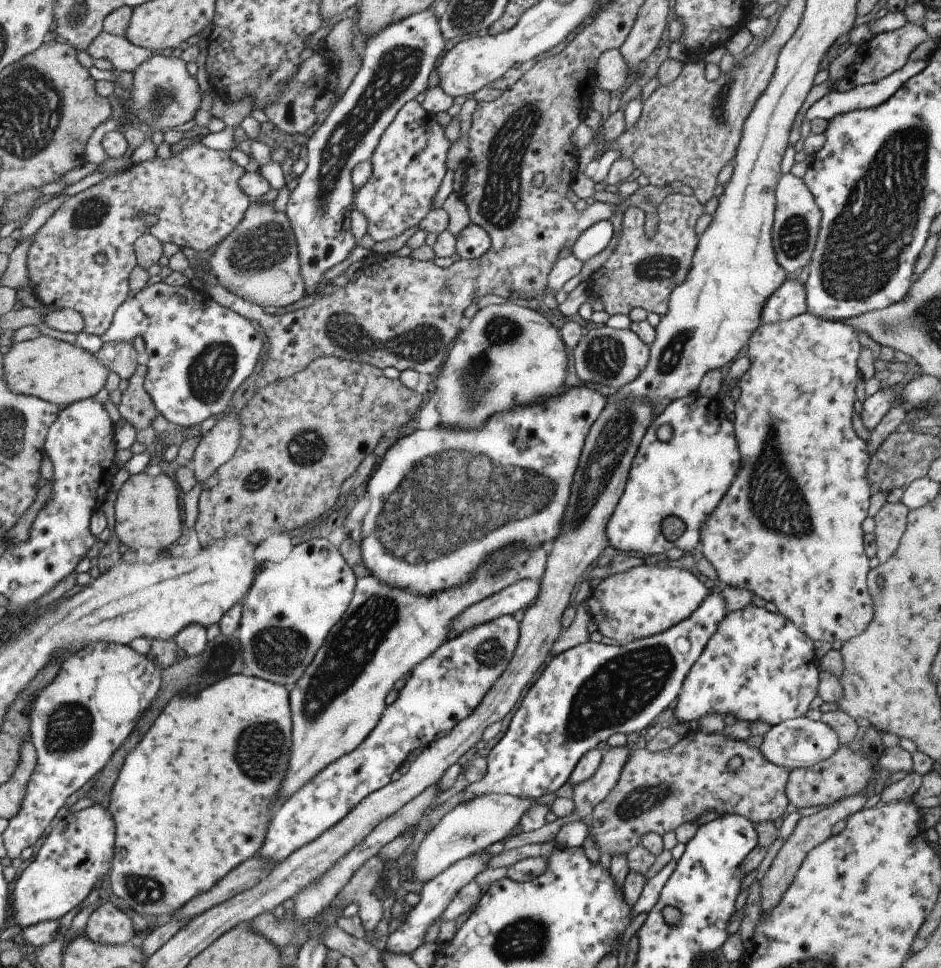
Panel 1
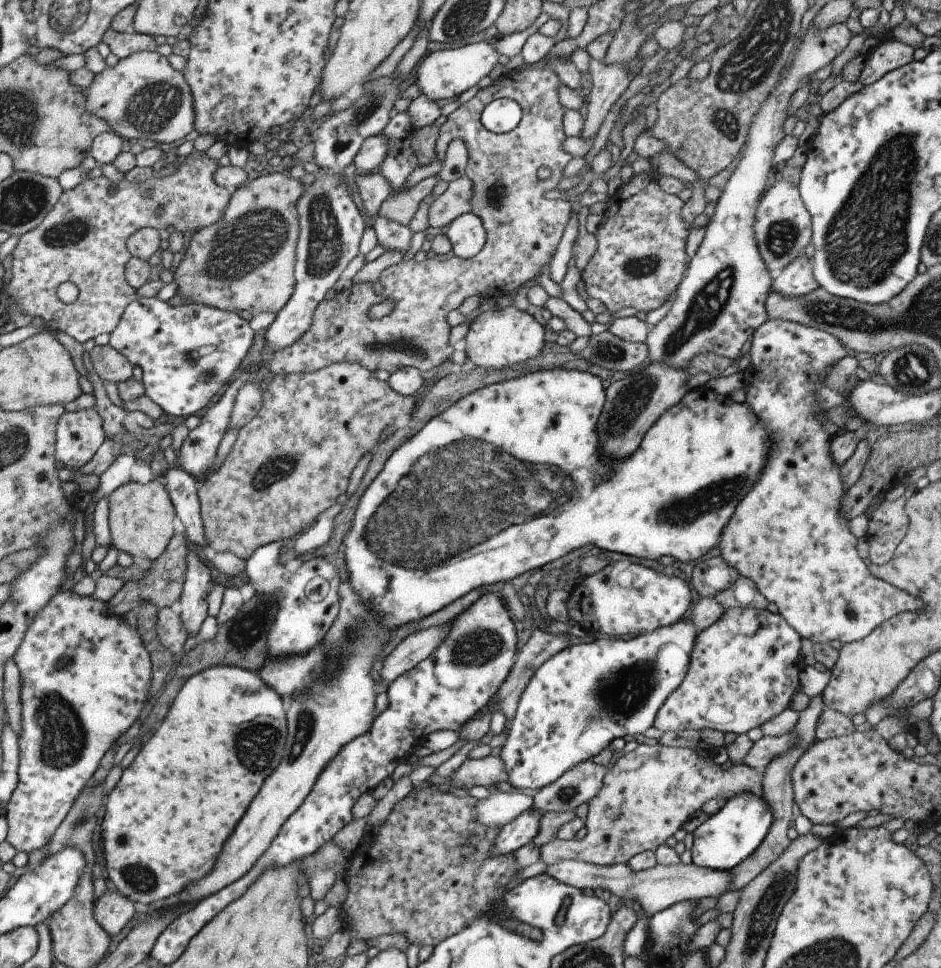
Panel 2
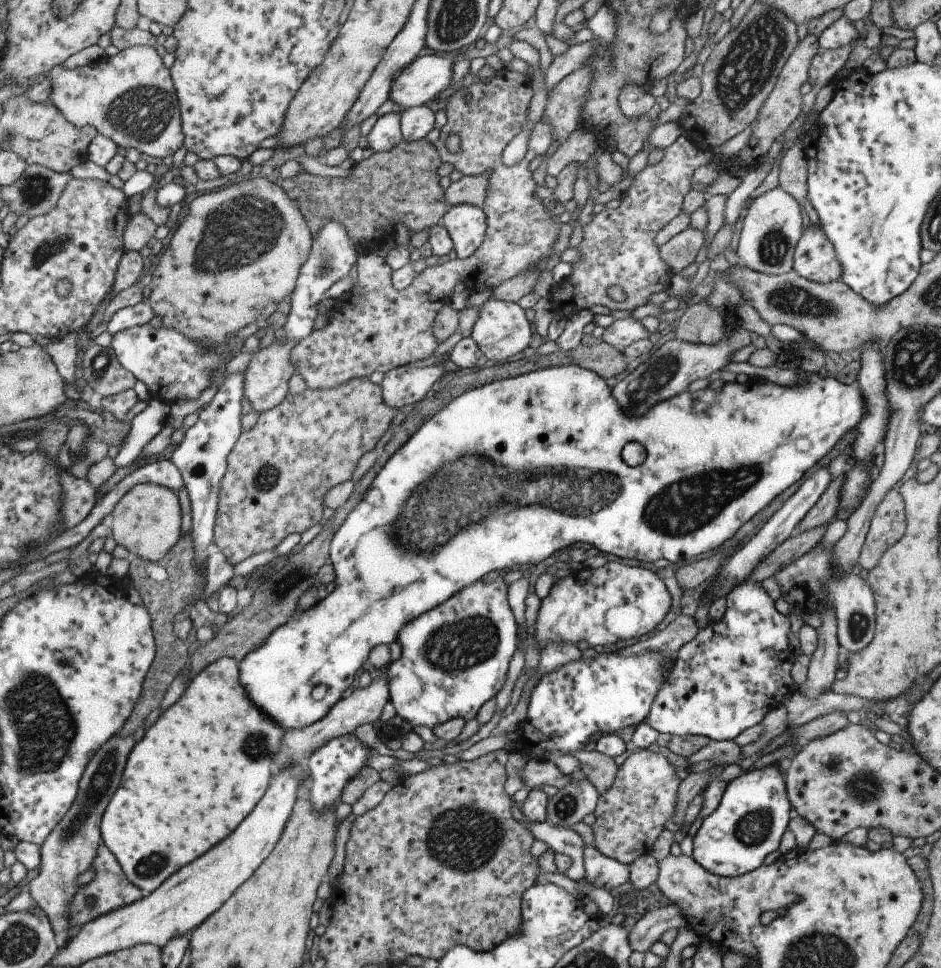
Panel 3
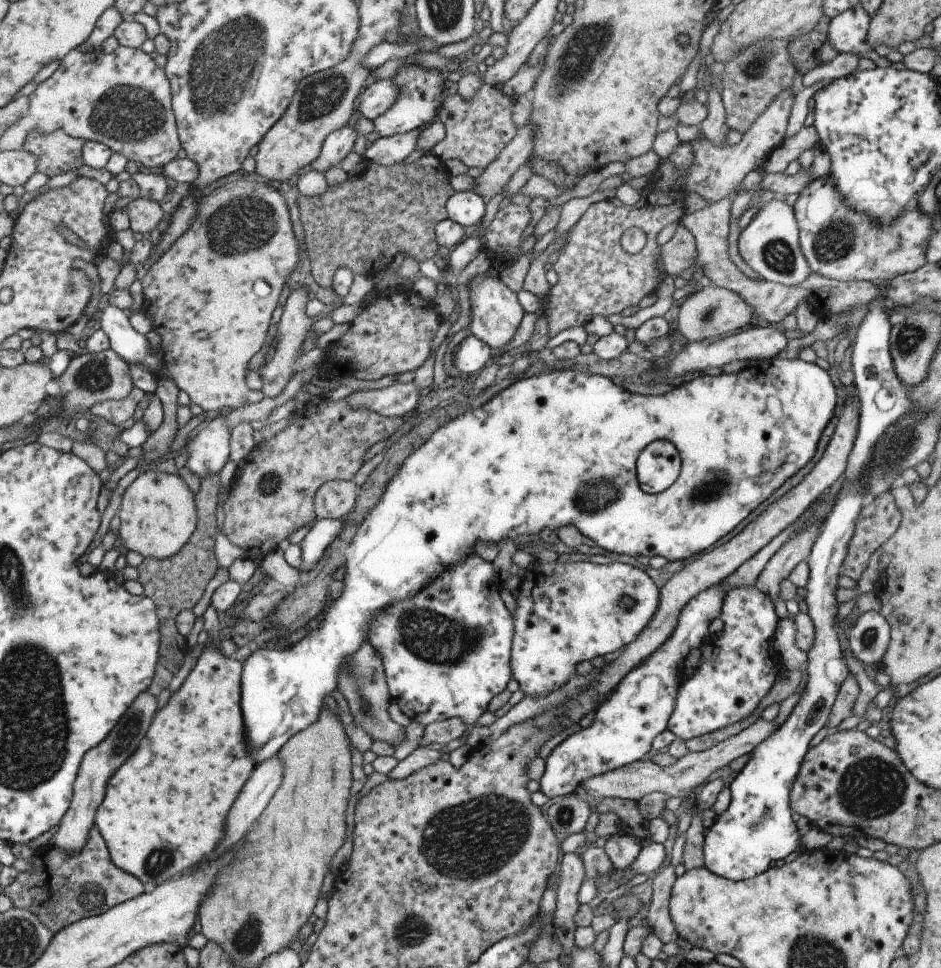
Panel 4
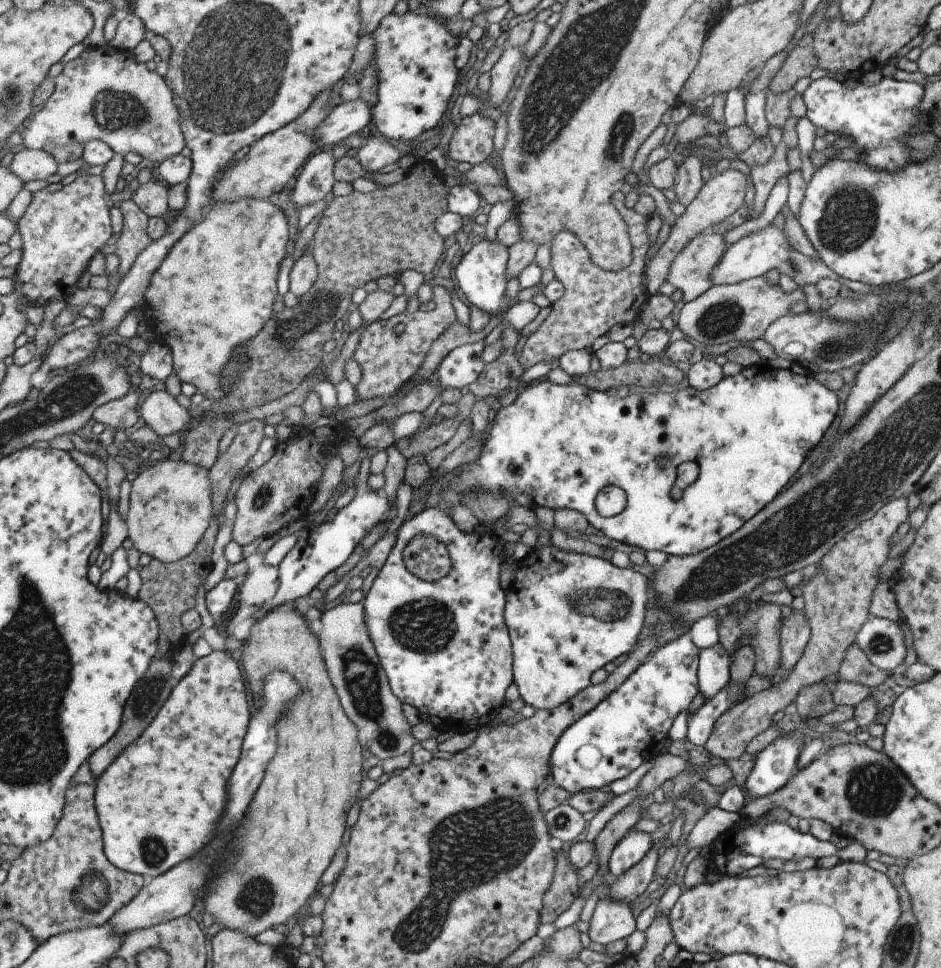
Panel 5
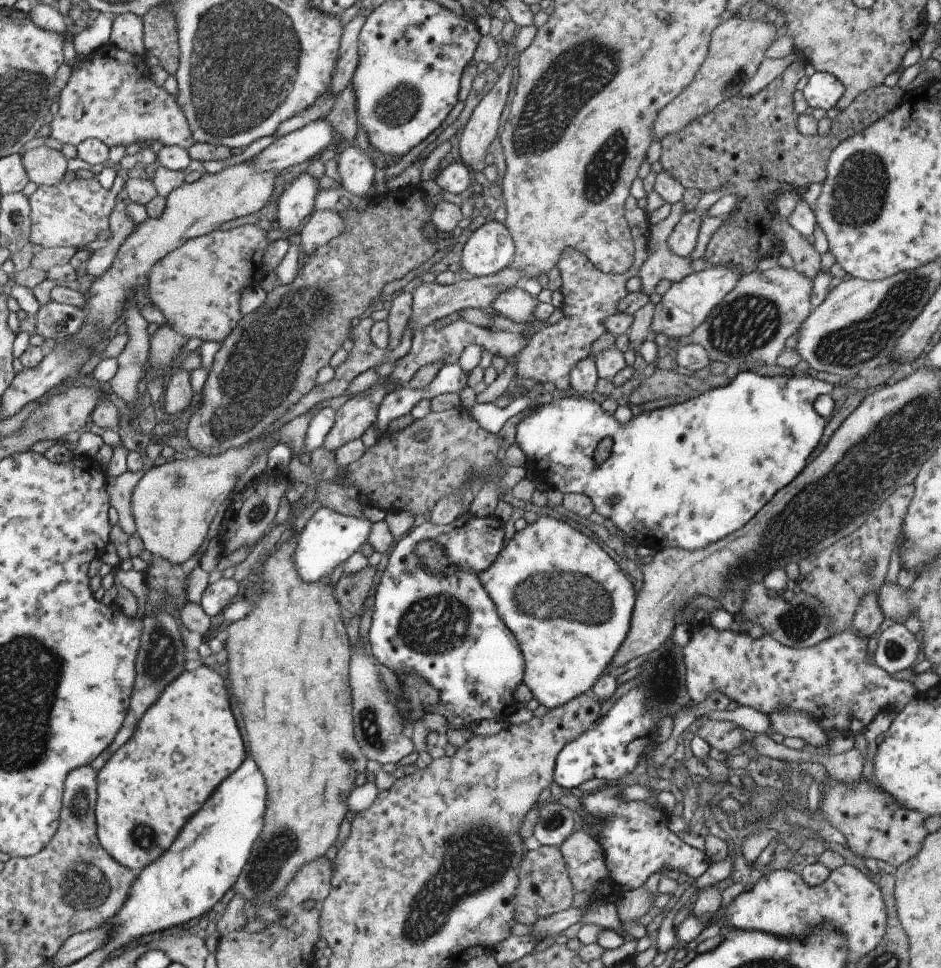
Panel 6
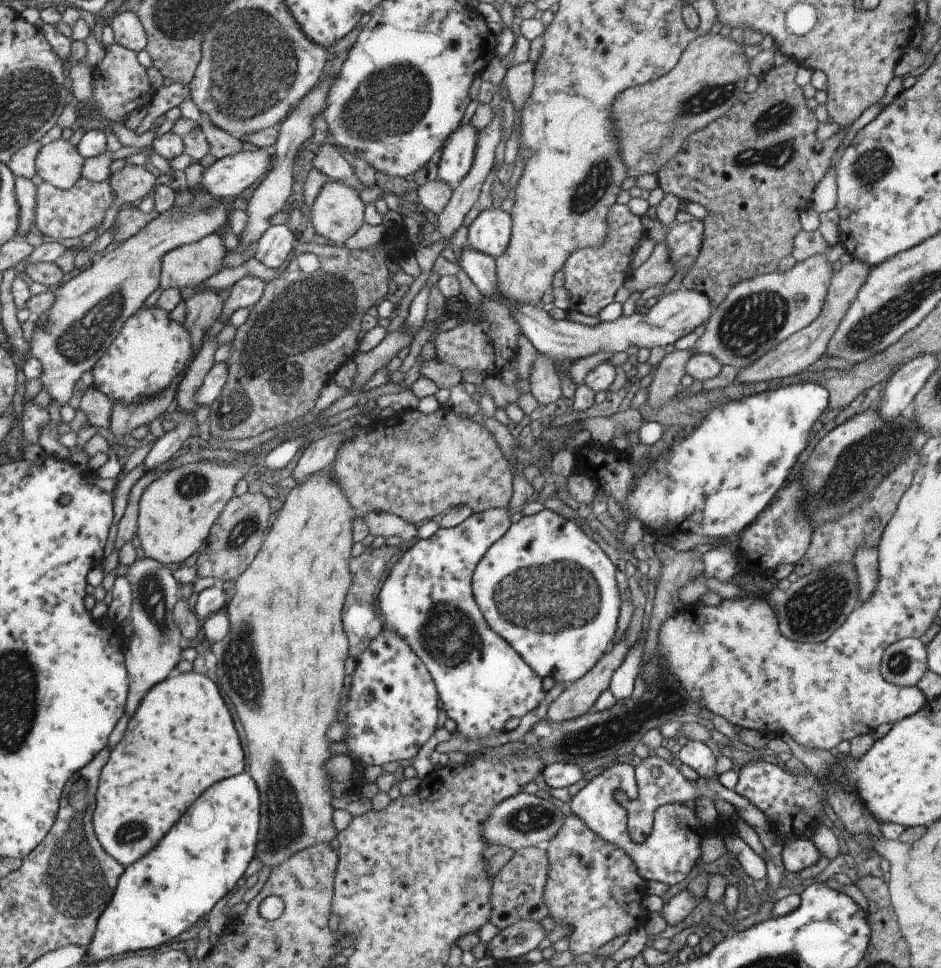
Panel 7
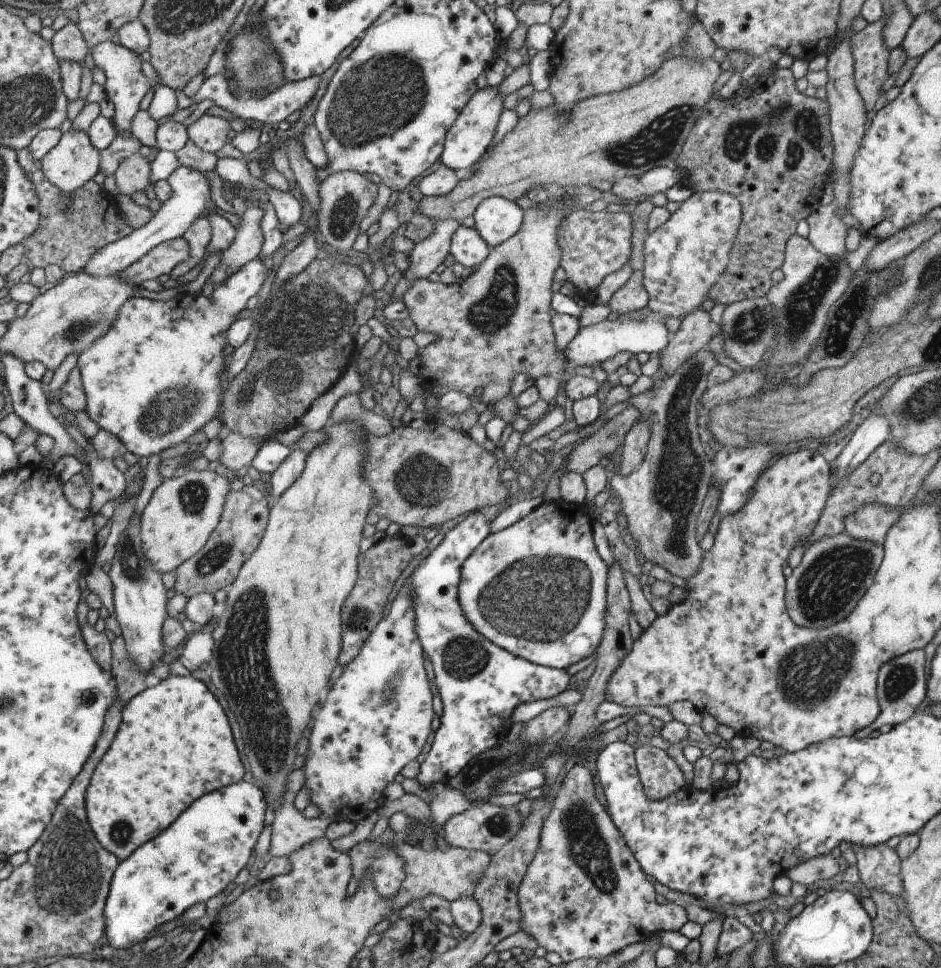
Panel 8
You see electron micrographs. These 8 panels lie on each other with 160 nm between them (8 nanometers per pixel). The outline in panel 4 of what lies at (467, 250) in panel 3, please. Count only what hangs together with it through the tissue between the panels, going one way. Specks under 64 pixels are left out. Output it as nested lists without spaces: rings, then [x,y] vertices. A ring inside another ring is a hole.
[[[454,191],[444,204],[447,218],[460,224],[468,233],[479,226],[483,218],[484,200],[475,191]]]

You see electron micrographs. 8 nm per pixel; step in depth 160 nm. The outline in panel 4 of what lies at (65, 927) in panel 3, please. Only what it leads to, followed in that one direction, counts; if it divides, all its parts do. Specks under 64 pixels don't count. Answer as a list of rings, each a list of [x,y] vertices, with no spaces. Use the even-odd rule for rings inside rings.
[[[147,689],[139,693],[133,702],[128,706],[123,716],[119,718],[117,724],[111,729],[111,732],[93,748],[83,754],[78,771],[76,772],[73,784],[72,795],[68,809],[62,816],[62,822],[56,834],[48,841],[49,846],[56,849],[63,849],[64,853],[78,853],[79,849],[86,843],[86,838],[90,826],[94,824],[94,814],[97,806],[103,800],[106,780],[118,769],[123,760],[129,758],[129,754],[139,746],[139,738],[145,736],[145,730],[151,724],[152,716],[157,709],[157,699]]]

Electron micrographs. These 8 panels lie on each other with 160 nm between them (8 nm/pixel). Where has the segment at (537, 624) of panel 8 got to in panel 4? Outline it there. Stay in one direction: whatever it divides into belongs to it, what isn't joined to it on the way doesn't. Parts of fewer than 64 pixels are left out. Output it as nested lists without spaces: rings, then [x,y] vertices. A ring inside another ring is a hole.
[[[552,561],[545,564],[543,569],[540,563],[535,563],[519,576],[519,585],[513,593],[515,609],[510,614],[513,625],[510,648],[512,686],[528,697],[542,697],[561,688],[576,674],[575,666],[579,662],[609,654],[630,643],[650,621],[659,597],[659,589],[644,570],[621,562],[595,564],[578,561],[559,564]]]

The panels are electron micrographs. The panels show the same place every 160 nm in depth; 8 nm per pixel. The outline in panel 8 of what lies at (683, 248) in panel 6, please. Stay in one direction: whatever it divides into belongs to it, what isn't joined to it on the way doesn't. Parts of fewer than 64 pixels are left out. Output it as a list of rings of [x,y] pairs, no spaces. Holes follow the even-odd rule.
[[[633,271],[627,282],[618,288],[607,301],[607,306],[617,314],[633,312],[646,306],[648,296],[642,285],[642,274],[639,271]]]

